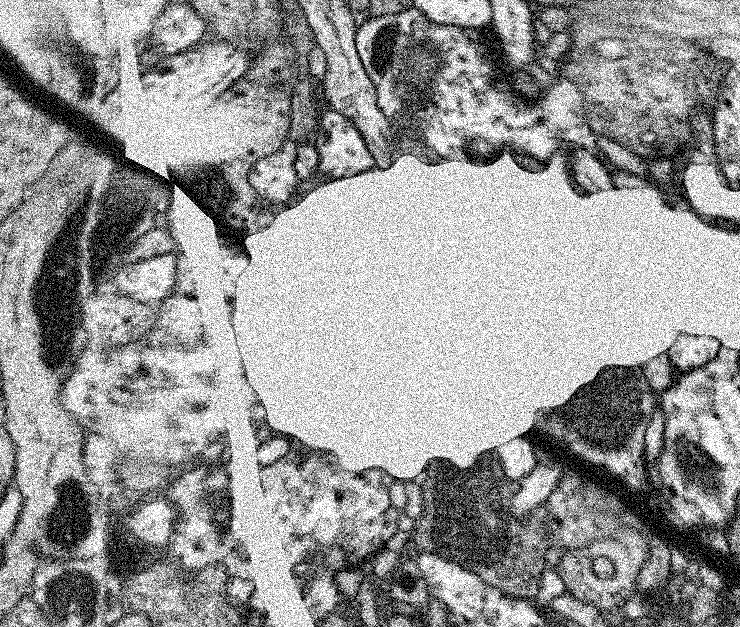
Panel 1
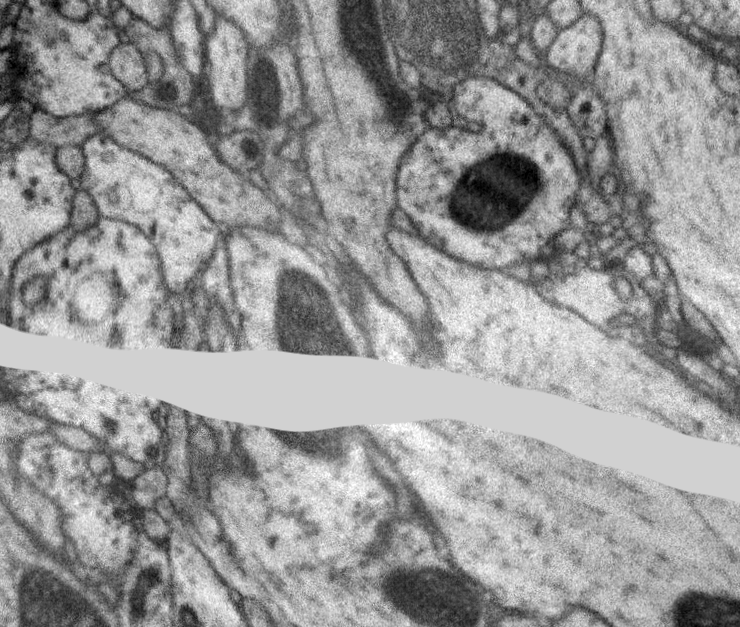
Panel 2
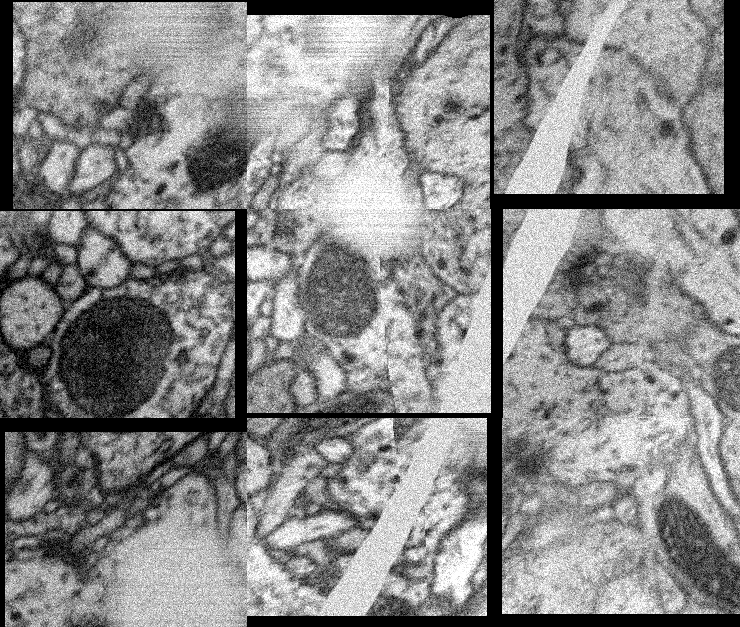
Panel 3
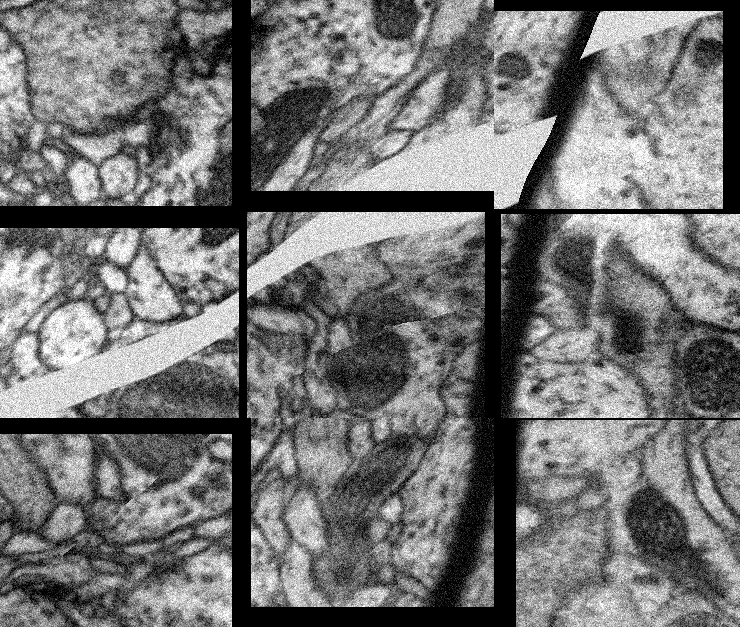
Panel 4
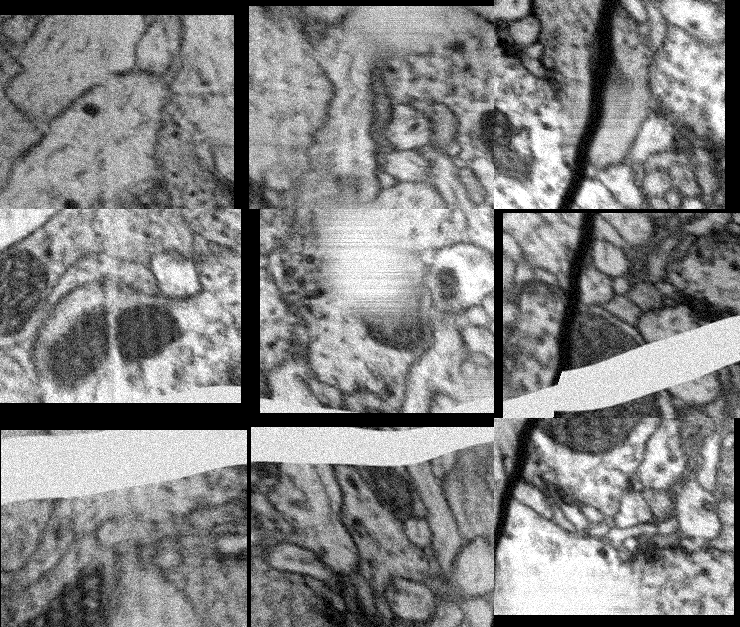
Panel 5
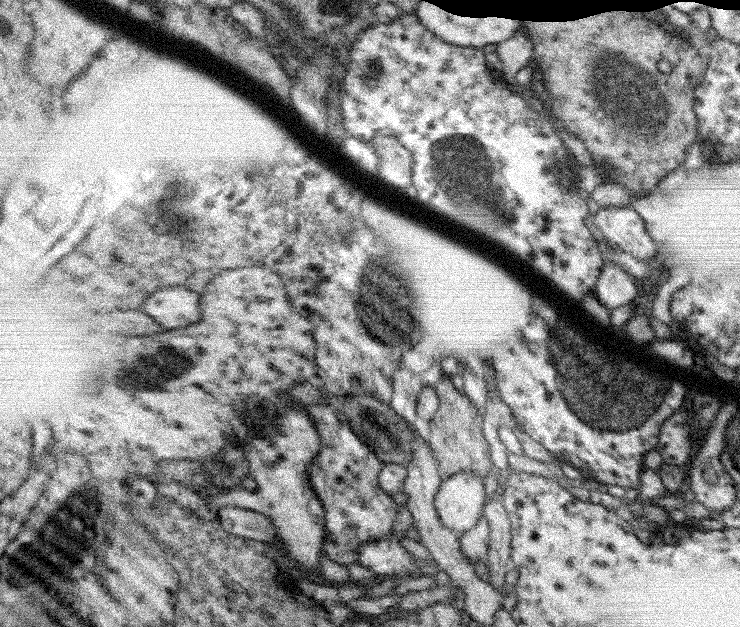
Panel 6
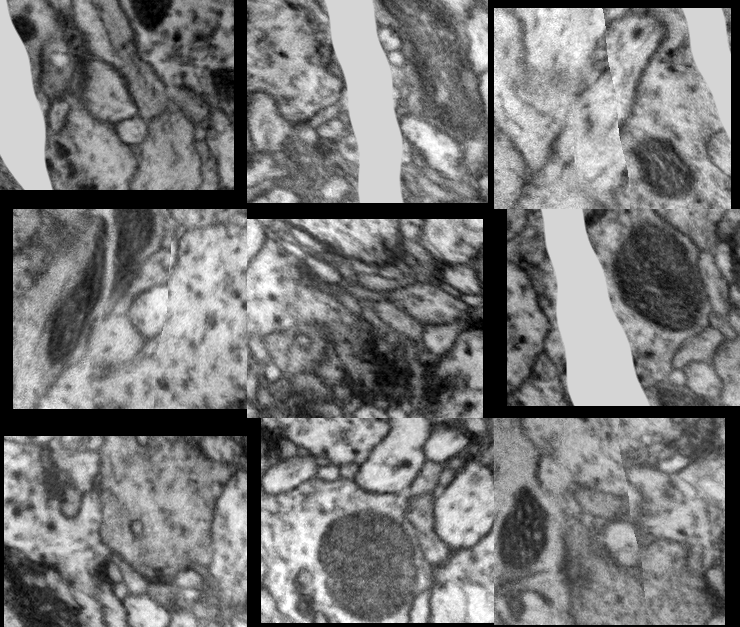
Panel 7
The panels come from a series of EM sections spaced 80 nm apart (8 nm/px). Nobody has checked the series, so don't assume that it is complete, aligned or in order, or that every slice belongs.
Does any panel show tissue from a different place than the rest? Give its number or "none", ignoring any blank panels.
2

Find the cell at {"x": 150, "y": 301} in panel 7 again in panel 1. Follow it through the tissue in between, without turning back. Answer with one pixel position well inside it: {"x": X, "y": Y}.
{"x": 153, "y": 280}

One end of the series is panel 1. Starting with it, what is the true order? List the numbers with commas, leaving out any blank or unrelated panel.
1, 7, 4, 3, 6, 5

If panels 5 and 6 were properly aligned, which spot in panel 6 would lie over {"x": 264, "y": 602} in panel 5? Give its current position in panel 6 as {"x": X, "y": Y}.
{"x": 226, "y": 570}

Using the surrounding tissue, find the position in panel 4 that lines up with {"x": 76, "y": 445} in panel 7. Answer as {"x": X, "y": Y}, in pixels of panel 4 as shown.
{"x": 205, "y": 5}

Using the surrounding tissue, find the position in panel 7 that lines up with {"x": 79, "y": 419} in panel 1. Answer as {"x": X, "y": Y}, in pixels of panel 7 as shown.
{"x": 541, "y": 429}

